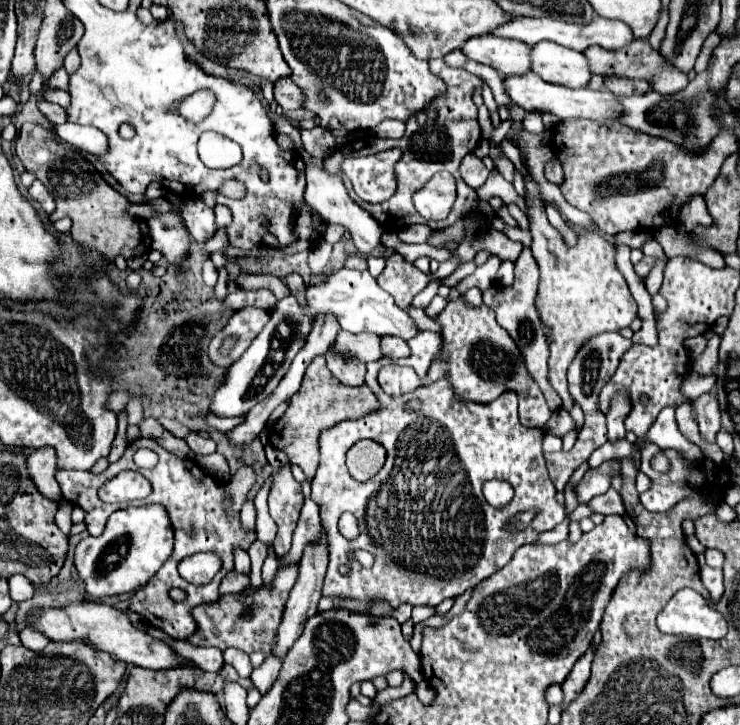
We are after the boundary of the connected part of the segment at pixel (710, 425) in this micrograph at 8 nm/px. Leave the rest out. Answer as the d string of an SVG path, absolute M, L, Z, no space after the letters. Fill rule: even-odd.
M702 394L696 398L694 408L698 412L698 426L700 426L700 436L704 442L716 442L716 432L720 430L720 410L718 410L718 400L714 394Z

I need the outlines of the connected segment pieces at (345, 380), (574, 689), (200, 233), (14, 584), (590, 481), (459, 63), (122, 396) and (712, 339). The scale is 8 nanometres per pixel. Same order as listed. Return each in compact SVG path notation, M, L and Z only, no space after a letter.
M326 352L326 360L328 360L328 368L330 372L346 386L360 386L364 384L366 374L366 364L358 364L358 362L350 362L346 364L342 358Z
M586 652L586 654L574 664L574 668L572 668L572 672L568 674L568 678L562 682L562 688L564 688L564 702L562 702L562 708L566 708L566 706L576 698L576 694L584 688L584 684L588 682L592 656L594 656L594 652Z
M200 198L184 200L182 218L184 218L184 224L186 224L190 236L196 242L208 242L214 236L214 232L216 232L214 208L206 206Z
M22 574L10 576L8 578L8 586L10 586L10 598L16 600L16 602L24 602L24 600L32 598L32 594L34 594L32 582Z
M620 458L606 460L598 468L590 468L582 478L582 482L576 486L578 500L588 502L592 496L604 494L612 484L612 476L616 474L620 476Z
M452 50L450 54L444 56L444 62L446 62L448 66L452 66L452 68L466 68L468 58L466 58L460 50Z
M124 390L114 392L112 398L108 398L108 408L114 412L120 412L128 404L128 400L130 400L130 392L124 392Z
M708 330L704 332L708 344L706 344L706 350L694 360L694 370L700 374L700 376L710 376L716 372L718 368L718 346L720 346L720 336L714 332L714 330Z

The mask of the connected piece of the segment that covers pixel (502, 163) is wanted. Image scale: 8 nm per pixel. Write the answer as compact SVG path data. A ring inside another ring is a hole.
M502 154L500 158L494 160L494 166L496 166L498 170L500 170L500 173L505 180L508 180L510 183L513 183L514 165L504 154Z

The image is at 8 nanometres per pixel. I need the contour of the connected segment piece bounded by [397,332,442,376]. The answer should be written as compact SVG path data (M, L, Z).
M418 332L412 340L407 341L411 355L408 358L398 359L397 364L410 366L416 370L418 376L426 376L430 362L440 350L442 338L436 332Z

